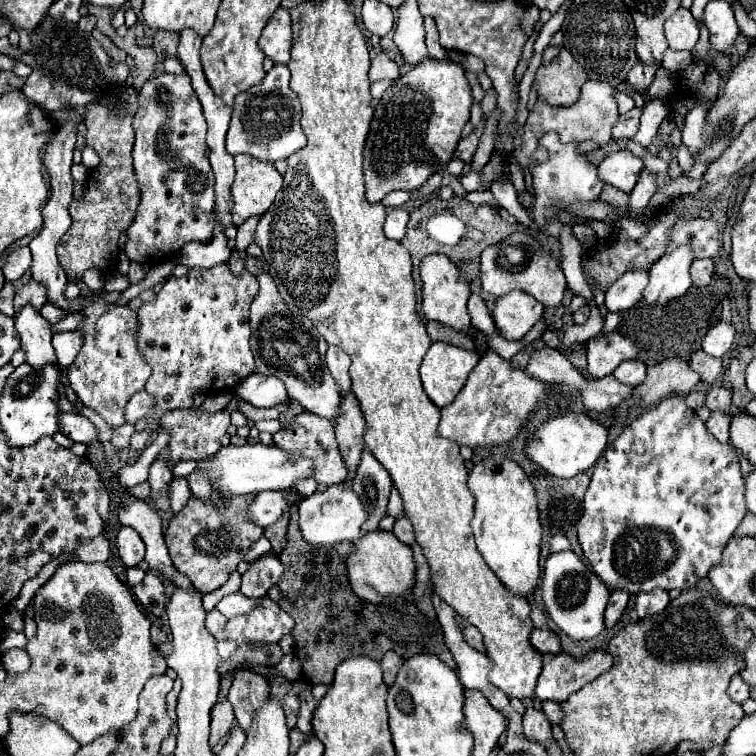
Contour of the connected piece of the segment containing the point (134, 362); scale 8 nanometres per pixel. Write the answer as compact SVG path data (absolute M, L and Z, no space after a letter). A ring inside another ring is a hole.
M98 294L86 296L86 308L82 310L86 314L86 320L80 324L80 330L84 332L84 346L76 360L70 364L68 380L80 402L92 410L96 410L108 426L116 428L124 424L124 404L130 400L132 394L144 388L148 376L150 376L150 366L144 362L140 352L136 350L136 312L128 306L116 306L116 304L106 304Z

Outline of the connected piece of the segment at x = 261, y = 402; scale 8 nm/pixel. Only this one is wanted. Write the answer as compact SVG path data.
M254 374L246 380L242 380L234 388L234 392L238 398L246 400L248 404L252 404L256 408L274 408L288 400L288 392L286 392L282 380L276 380L274 376Z

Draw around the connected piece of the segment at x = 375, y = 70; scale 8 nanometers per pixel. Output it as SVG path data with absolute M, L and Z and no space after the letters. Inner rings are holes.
M376 54L376 58L372 60L372 66L370 66L370 82L376 82L376 80L384 80L384 78L390 78L390 80L396 80L400 76L400 68L396 66L394 60L390 60L386 54Z

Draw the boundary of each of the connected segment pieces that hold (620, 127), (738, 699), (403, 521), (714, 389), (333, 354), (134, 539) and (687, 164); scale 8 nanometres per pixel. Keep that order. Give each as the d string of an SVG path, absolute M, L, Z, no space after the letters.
M632 108L628 114L622 114L616 122L616 126L612 128L612 136L614 138L632 138L638 132L638 120L640 120L642 110L640 108Z
M738 674L732 676L732 680L730 680L728 696L730 696L730 700L736 702L736 704L742 704L742 702L748 698L748 686L742 682L742 678L740 678Z
M402 516L402 518L398 518L398 520L396 520L396 524L394 524L394 530L392 530L392 532L394 532L394 534L396 534L396 538L398 538L400 542L404 542L406 546L416 544L416 536L414 536L412 524L408 522L408 518L406 518L406 516Z
M714 384L710 386L708 394L706 394L706 406L714 412L714 410L720 410L720 412L730 412L730 400L732 400L732 390L728 386L720 386L720 384Z
M330 346L328 352L326 352L326 364L328 364L328 370L330 370L332 378L340 386L340 390L348 392L350 390L350 376L348 376L350 358L348 358L348 354L342 348Z
M122 526L116 534L116 548L118 556L126 568L136 566L144 558L144 542L142 538L128 526Z
M683 144L678 148L677 160L683 172L689 172L694 164L694 159L691 157L687 147Z

